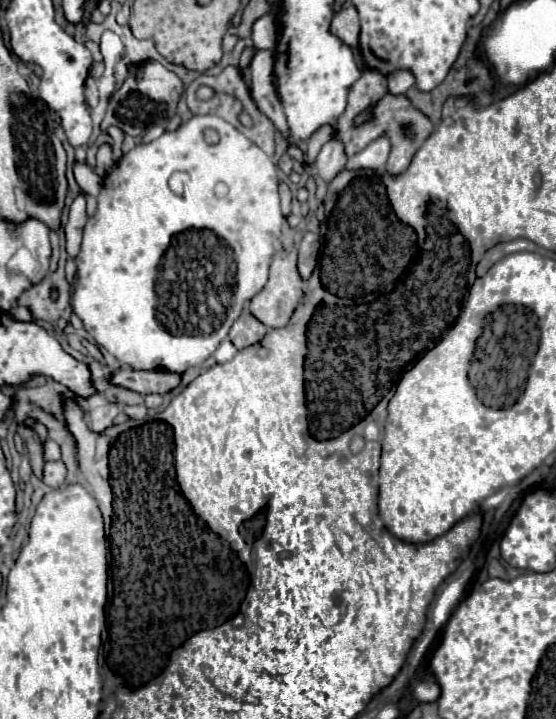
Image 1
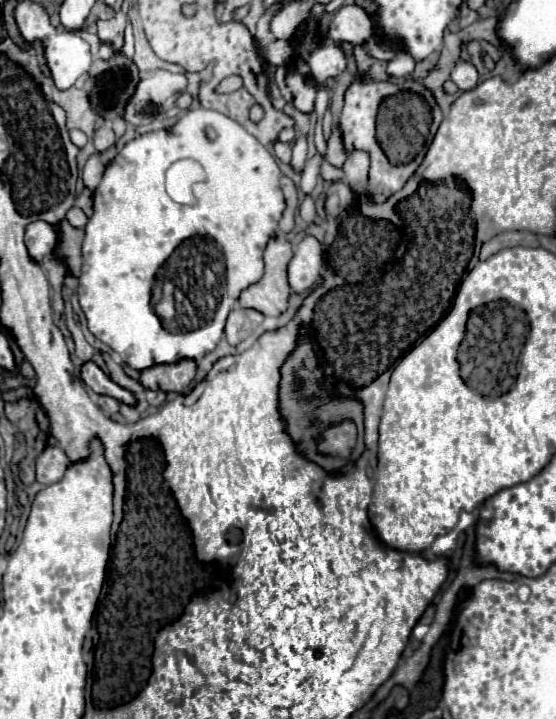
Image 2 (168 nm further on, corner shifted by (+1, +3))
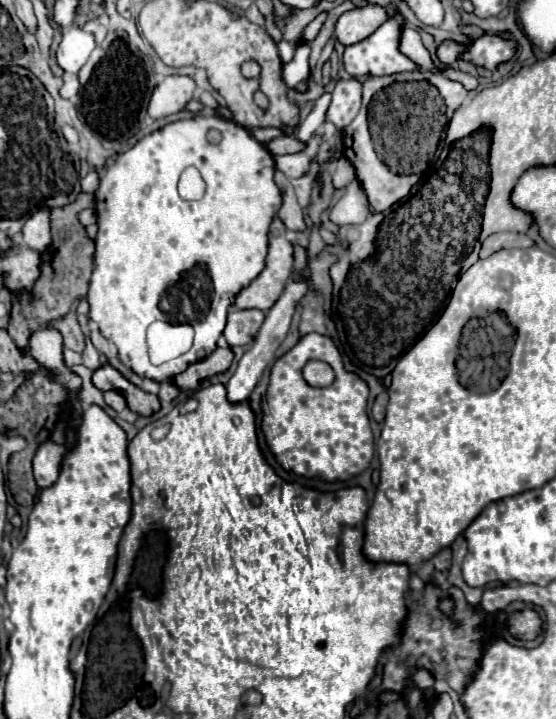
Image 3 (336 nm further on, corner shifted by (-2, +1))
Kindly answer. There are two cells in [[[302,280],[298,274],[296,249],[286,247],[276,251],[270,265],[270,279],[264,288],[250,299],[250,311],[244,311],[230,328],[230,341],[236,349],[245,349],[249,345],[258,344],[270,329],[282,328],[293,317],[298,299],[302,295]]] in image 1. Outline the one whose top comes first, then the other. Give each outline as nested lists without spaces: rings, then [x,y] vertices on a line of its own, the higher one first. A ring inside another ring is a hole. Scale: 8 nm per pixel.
[[[286,247],[286,249],[276,251],[272,257],[268,283],[264,285],[264,288],[258,294],[250,299],[250,313],[269,329],[285,327],[291,317],[293,317],[298,299],[302,295],[302,280],[300,274],[298,274],[296,249],[294,247]]]
[[[244,311],[230,328],[230,341],[234,343],[236,349],[245,349],[249,345],[258,344],[268,330],[269,327],[258,321],[250,311]]]

